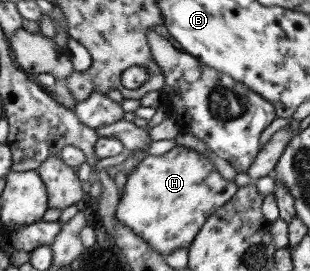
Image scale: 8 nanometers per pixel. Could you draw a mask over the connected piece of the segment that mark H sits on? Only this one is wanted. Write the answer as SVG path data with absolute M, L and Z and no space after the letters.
M175 145L161 156L146 155L126 176L114 220L166 255L176 248L187 249L205 220L236 190L235 183L223 179L209 158Z

